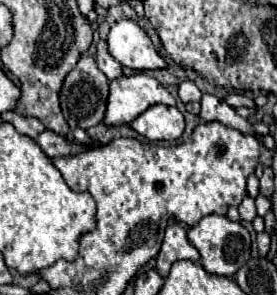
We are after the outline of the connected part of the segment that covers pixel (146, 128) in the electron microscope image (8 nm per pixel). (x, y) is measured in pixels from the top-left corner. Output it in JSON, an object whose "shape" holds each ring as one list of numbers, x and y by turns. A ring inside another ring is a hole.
{"shape":[[155,104,129,124,147,140,177,140,185,132,185,118,175,106]]}

